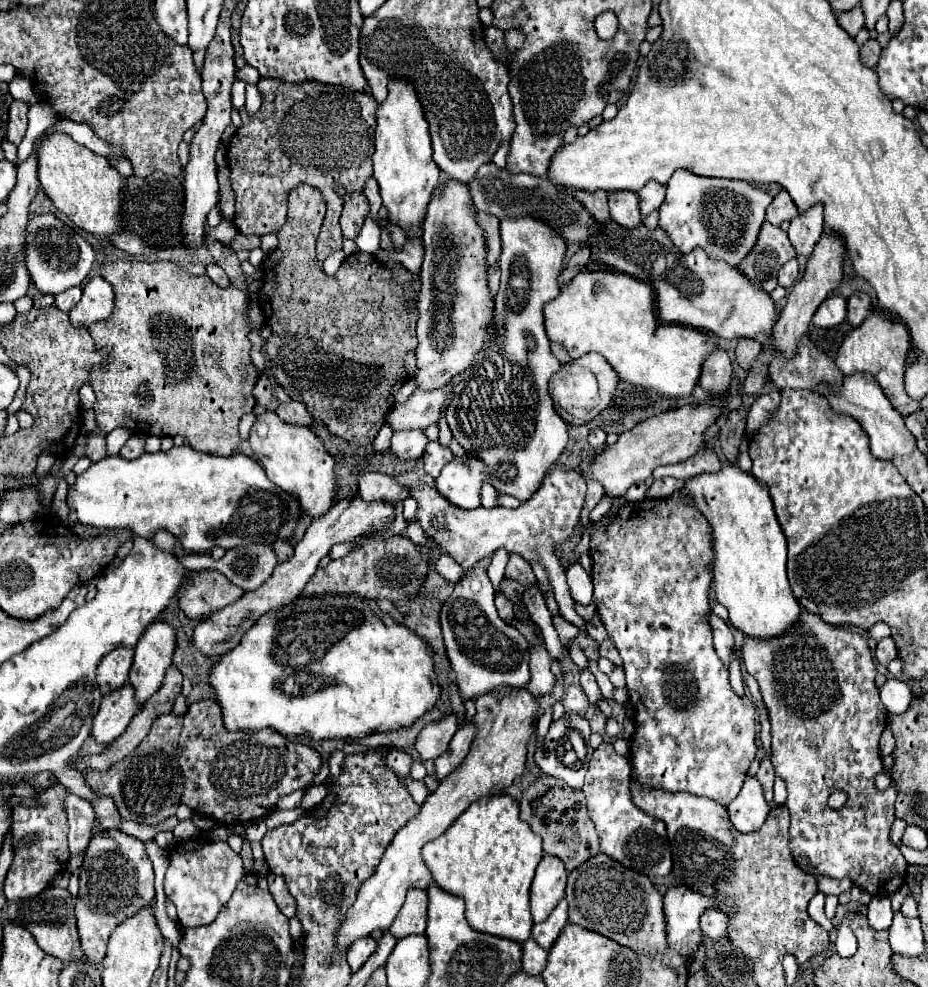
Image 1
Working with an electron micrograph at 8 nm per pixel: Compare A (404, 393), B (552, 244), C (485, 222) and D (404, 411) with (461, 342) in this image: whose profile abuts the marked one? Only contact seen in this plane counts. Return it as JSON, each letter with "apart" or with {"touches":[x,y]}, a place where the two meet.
{"A":{"touches":[414,382]},"B":{"touches":[483,343]},"C":{"touches":[483,238]},"D":{"touches":[432,389]}}

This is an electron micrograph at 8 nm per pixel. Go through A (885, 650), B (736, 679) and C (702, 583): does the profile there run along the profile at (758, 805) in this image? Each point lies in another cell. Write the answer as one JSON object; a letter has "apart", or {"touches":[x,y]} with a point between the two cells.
{"A":"apart","B":"apart","C":{"touches":[738,792]}}

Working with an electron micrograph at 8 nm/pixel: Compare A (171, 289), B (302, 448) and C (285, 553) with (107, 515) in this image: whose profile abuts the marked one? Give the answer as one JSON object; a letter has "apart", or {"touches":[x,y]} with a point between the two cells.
{"A":{"touches":[208,453]},"B":{"touches":[280,487]},"C":{"touches":[280,539]}}

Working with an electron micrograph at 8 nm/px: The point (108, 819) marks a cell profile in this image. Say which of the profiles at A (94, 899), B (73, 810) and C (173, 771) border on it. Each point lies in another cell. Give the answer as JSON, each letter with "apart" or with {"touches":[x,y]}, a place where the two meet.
{"A":{"touches":[109,829]},"B":{"touches":[94,812]},"C":{"touches":[114,804]}}

